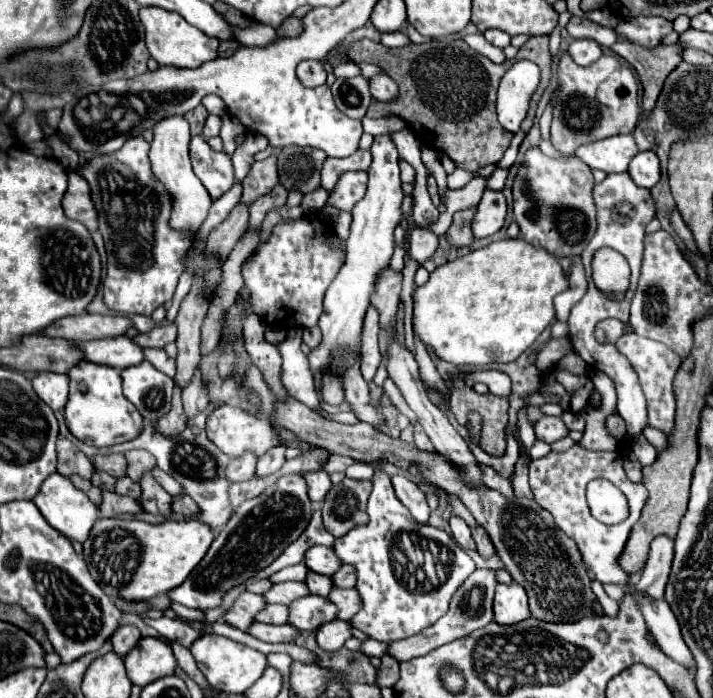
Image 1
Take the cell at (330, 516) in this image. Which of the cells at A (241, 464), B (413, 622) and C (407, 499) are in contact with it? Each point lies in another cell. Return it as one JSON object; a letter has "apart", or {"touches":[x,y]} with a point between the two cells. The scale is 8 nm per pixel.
{"A":"apart","B":{"touches":[366,513]},"C":"apart"}

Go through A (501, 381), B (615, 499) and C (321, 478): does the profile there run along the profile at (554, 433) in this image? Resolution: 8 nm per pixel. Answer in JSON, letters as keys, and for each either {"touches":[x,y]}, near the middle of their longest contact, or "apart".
{"A":"apart","B":"apart","C":"apart"}

